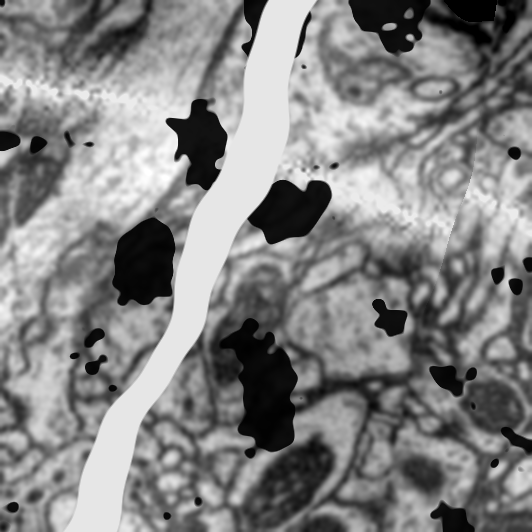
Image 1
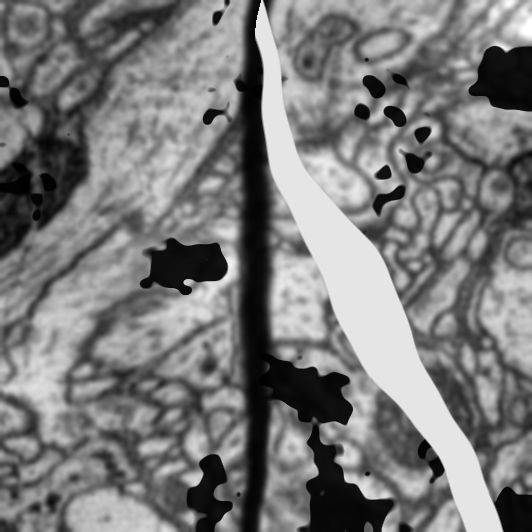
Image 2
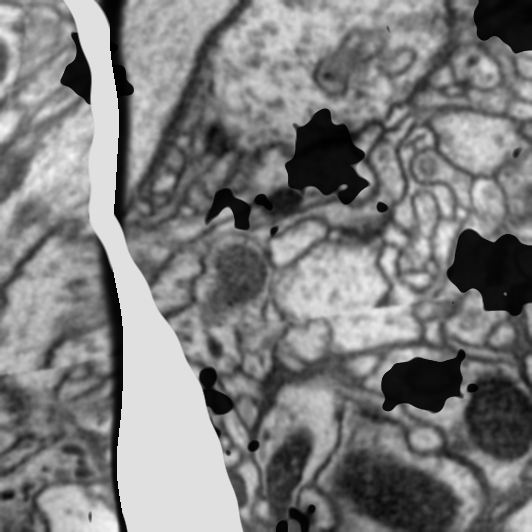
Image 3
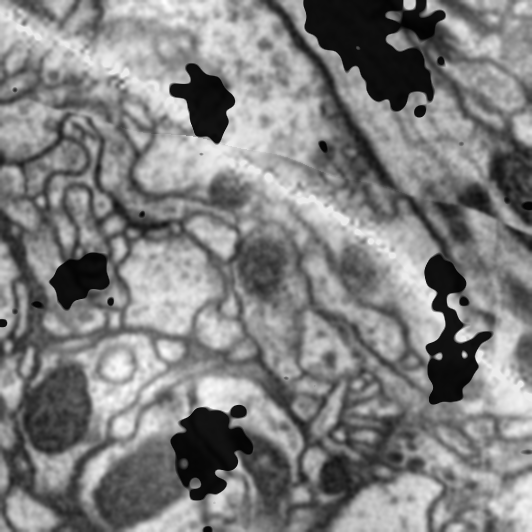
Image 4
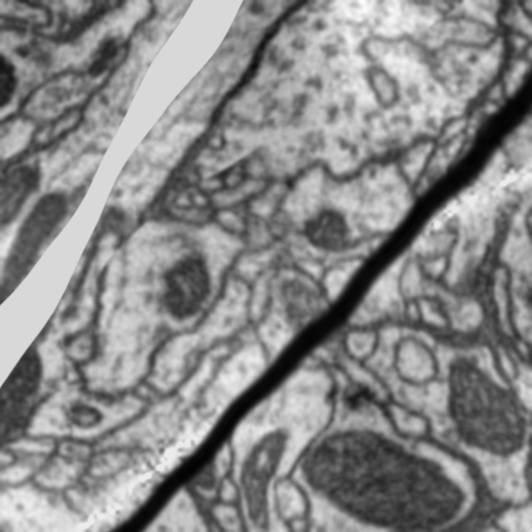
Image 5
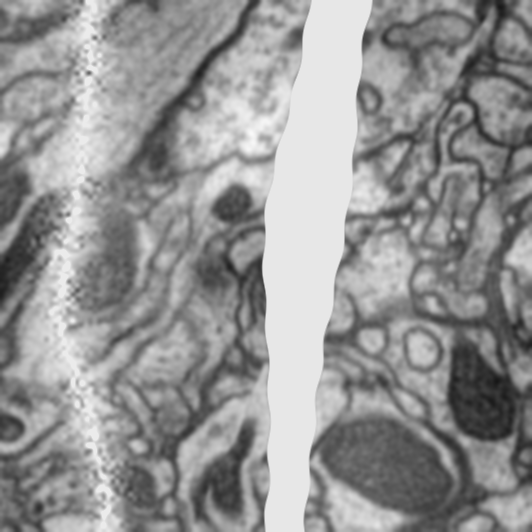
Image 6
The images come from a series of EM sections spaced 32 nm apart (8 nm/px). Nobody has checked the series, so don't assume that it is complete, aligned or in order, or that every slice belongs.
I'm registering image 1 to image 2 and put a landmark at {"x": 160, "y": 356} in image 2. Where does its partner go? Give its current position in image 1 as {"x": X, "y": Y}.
{"x": 123, "y": 374}

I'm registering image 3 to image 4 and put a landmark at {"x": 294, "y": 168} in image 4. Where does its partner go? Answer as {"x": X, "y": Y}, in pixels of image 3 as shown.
{"x": 207, "y": 171}

